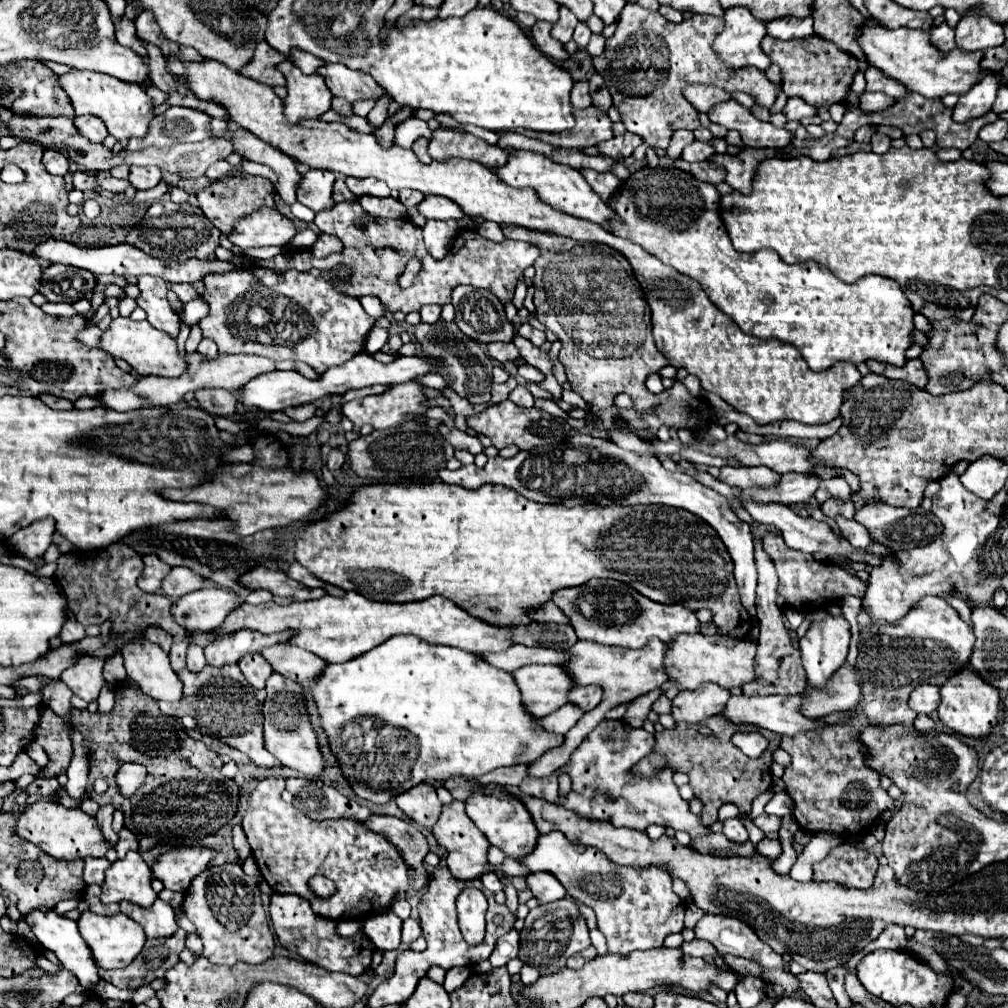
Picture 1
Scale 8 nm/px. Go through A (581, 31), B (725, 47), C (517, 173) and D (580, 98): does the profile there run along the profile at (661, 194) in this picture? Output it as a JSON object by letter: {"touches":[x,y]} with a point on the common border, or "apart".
{"A":"apart","B":"apart","C":{"touches":[613,211]},"D":"apart"}

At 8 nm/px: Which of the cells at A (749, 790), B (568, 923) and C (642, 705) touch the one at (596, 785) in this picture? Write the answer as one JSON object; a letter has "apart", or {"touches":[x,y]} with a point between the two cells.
{"A":{"touches":[654,744]},"B":"apart","C":{"touches":[630,725]}}

